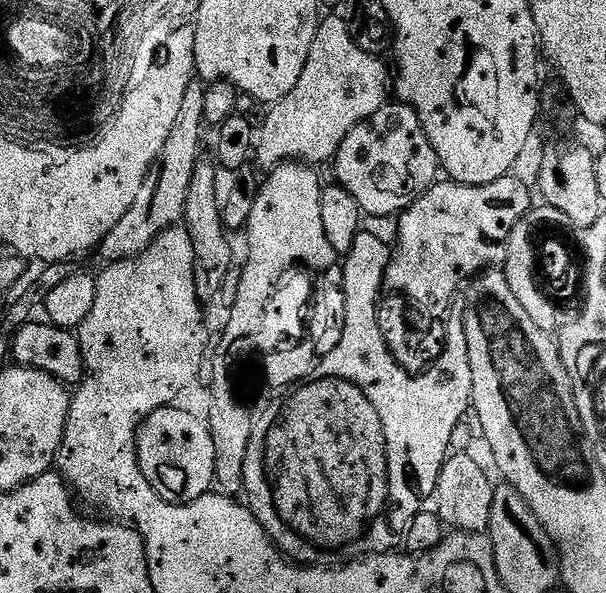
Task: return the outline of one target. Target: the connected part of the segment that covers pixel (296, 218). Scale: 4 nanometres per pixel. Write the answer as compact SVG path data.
M284 161L270 172L267 180L262 180L257 194L254 196L253 213L245 228L247 235L247 264L242 264L242 277L237 292L237 301L229 308L231 315L227 319L227 328L221 333L222 341L240 339L243 330L247 328L247 319L251 316L251 306L257 297L263 299L270 291L270 284L276 282L284 268L300 267L318 273L337 259L333 245L329 245L329 237L325 237L325 225L321 222L321 197L324 184L319 183L319 175L314 166L298 161Z

